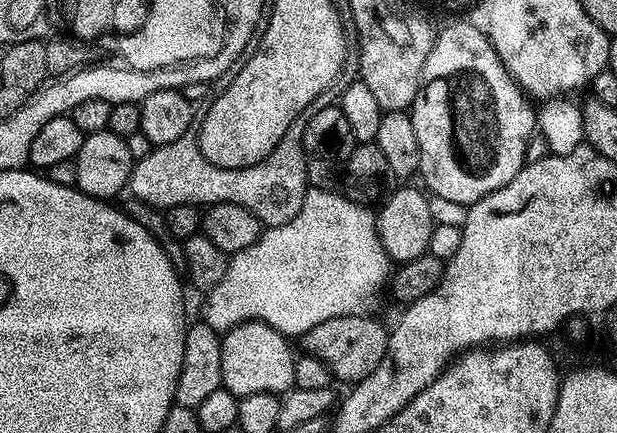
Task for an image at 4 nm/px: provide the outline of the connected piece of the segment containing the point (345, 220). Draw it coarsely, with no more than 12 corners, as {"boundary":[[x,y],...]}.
{"boundary":[[309,188],[229,256],[204,323],[301,338],[391,261],[366,205]]}

